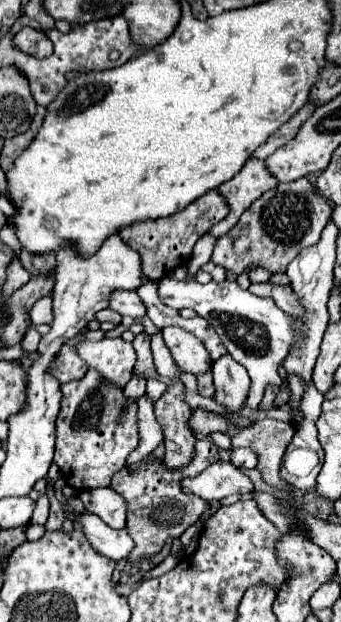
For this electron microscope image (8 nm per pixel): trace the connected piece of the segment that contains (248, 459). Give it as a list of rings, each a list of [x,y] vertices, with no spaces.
[[[234,448],[232,450],[232,458],[230,462],[236,466],[236,468],[254,468],[258,458],[252,450],[246,450],[246,448]]]

